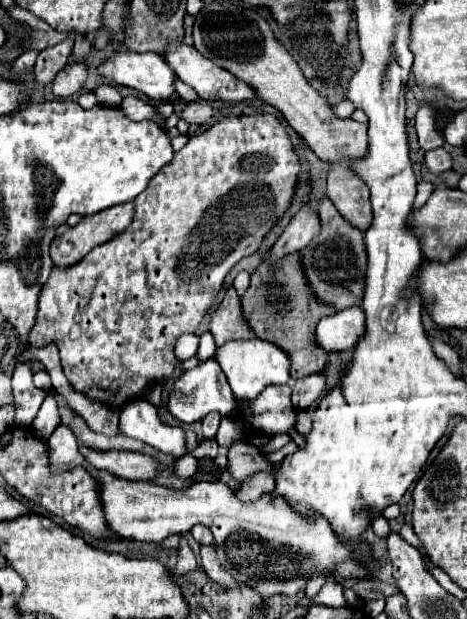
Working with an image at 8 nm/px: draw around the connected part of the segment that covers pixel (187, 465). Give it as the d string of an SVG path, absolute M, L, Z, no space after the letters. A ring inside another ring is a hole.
M185 454L185 456L181 456L179 460L175 460L175 464L173 464L171 470L173 470L177 476L187 476L187 478L191 478L191 476L195 476L195 474L199 472L199 460L193 458L193 456L189 456L189 454Z

